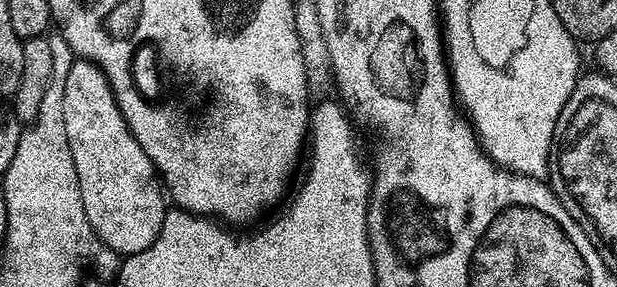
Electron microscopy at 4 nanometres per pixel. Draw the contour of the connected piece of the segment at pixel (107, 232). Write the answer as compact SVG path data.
M76 59L72 63L72 71L68 71L68 79L64 83L64 131L72 151L72 163L76 163L80 199L84 199L84 215L88 215L88 223L94 228L94 234L119 255L144 251L154 242L156 235L160 235L168 201L154 165L126 126L104 71L91 61Z

